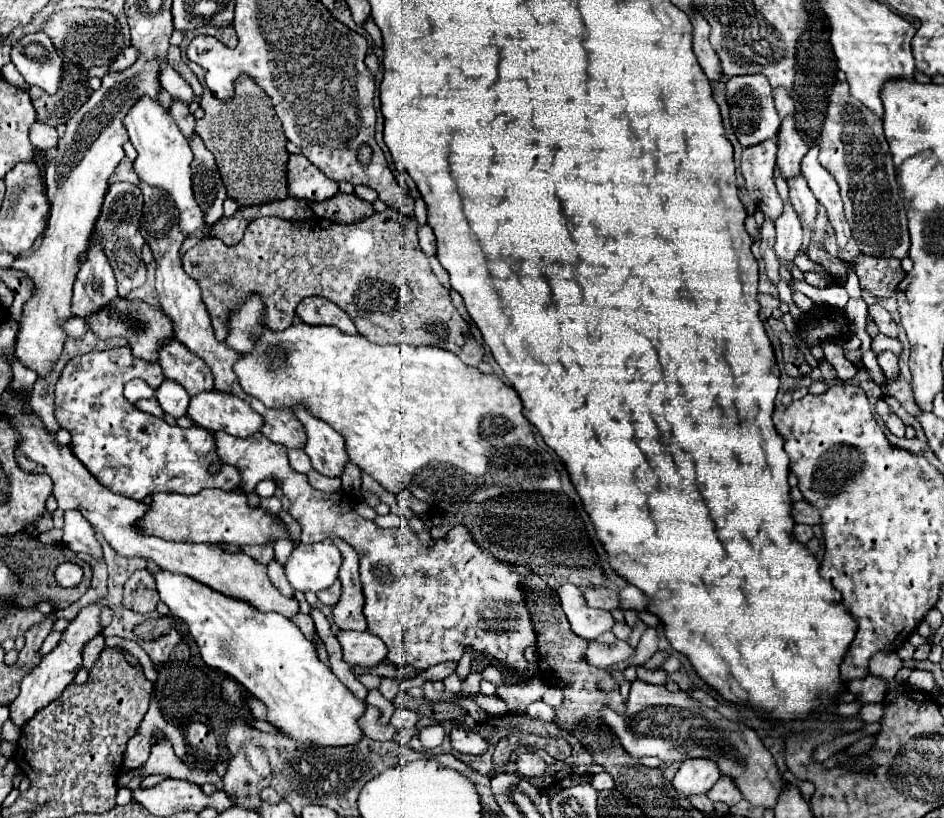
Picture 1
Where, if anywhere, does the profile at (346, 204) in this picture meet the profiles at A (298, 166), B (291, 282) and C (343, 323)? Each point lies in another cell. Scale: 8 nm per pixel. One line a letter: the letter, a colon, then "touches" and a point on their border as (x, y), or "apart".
A: touches (325, 199)
B: touches (343, 223)
C: apart

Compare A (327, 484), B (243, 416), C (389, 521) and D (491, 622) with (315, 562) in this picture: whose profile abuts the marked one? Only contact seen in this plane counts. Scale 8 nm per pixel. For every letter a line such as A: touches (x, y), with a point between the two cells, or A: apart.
A: apart
B: apart
C: apart
D: touches (314, 542)

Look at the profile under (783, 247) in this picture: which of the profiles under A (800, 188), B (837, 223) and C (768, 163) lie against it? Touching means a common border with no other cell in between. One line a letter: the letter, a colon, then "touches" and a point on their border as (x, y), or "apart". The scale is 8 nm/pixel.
A: touches (797, 215)
B: apart
C: touches (781, 213)

